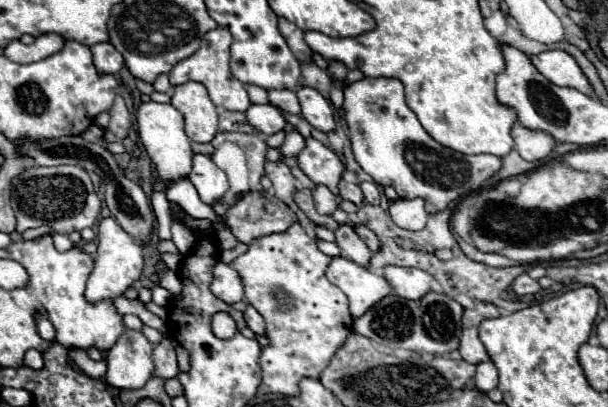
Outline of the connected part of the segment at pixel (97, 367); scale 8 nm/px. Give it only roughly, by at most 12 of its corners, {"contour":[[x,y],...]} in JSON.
{"contour":[[69,350],[69,356],[87,376],[103,378],[105,358],[95,362],[85,350]]}

